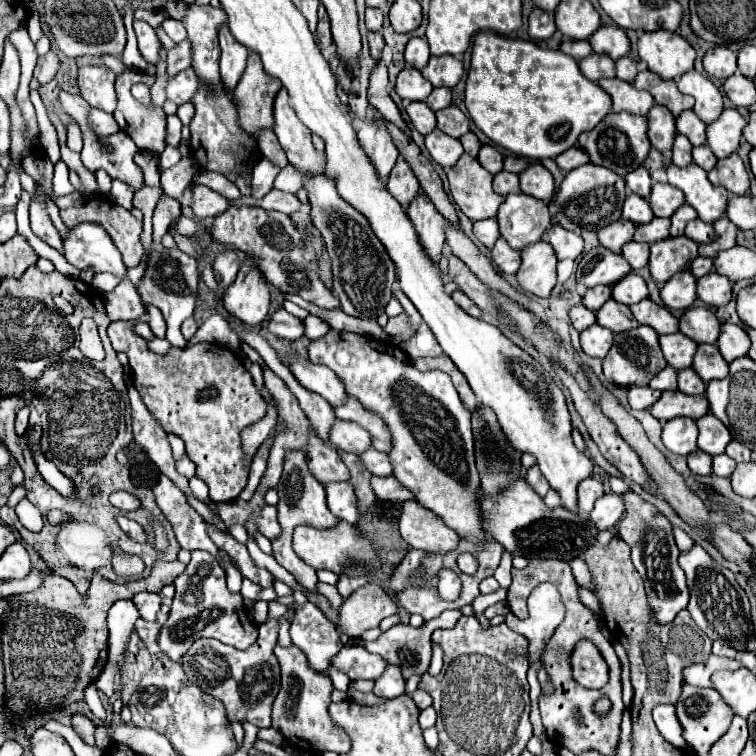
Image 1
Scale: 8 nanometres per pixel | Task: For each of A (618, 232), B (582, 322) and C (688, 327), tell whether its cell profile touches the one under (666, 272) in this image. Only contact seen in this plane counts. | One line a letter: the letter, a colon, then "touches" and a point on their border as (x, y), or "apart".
A: apart
B: apart
C: apart

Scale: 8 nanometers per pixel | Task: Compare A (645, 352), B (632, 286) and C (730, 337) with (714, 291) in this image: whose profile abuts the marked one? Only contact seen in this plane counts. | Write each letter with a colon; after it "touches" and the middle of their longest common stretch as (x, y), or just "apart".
A: apart
B: apart
C: apart

